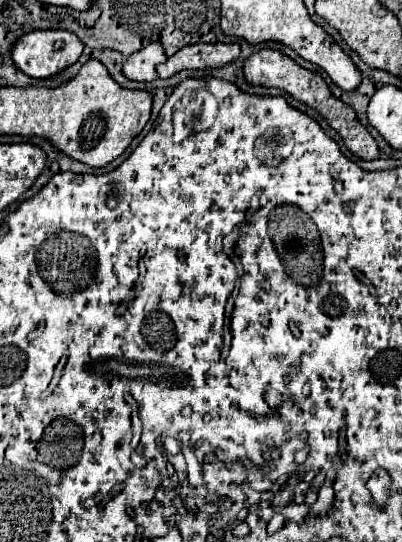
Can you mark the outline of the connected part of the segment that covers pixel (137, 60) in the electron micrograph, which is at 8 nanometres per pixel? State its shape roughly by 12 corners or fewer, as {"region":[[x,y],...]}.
{"region":[[151,42],[129,54],[123,74],[129,80],[157,80],[155,66],[165,60],[163,46]]}

